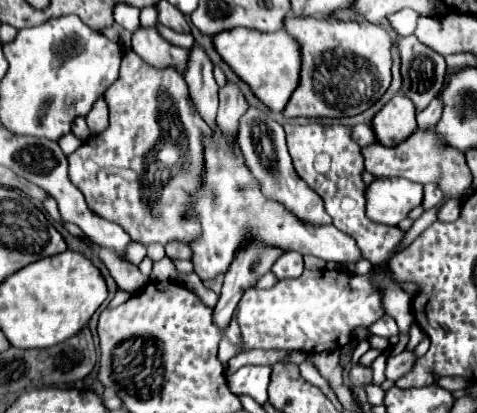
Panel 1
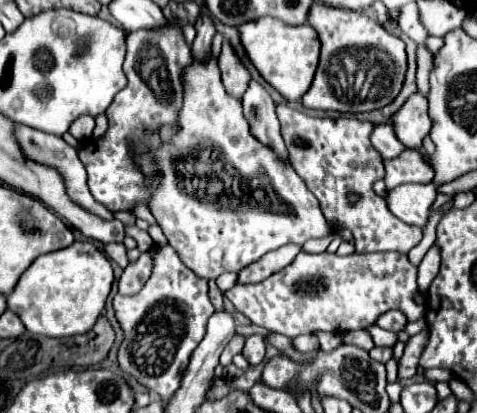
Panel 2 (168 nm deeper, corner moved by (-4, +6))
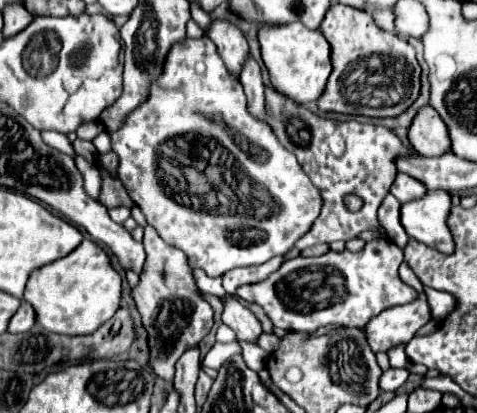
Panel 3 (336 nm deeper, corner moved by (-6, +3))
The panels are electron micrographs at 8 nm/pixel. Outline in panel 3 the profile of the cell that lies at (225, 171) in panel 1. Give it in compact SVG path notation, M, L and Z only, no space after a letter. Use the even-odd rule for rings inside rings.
M209 37L187 39L187 41L171 47L171 55L167 57L163 77L151 85L151 97L127 117L125 125L119 131L111 133L111 143L113 143L113 151L119 155L119 179L125 185L129 197L143 211L147 223L151 227L155 227L155 231L163 237L163 241L167 241L169 245L175 245L177 249L181 249L187 255L191 269L203 269L209 277L223 277L223 273L227 273L235 267L261 265L275 255L287 255L295 247L295 243L311 229L313 221L319 217L321 197L319 197L317 187L305 175L305 171L297 163L295 155L289 153L287 149L283 149L283 145L279 145L271 127L263 125L261 121L255 121L255 117L251 117L247 113L245 93L243 93L241 83L227 73L221 57L217 53L217 47Z

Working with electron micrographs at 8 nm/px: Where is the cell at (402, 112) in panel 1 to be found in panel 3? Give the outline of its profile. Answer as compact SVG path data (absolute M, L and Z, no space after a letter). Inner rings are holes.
M431 105L421 107L413 117L413 123L409 127L409 143L423 157L435 157L449 151L451 141L447 127Z

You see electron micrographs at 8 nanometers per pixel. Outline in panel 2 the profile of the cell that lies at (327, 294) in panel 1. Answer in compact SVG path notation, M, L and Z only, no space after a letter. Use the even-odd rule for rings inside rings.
M301 252L289 266L285 266L285 270L279 270L267 280L257 284L239 284L225 292L225 296L233 302L233 306L239 312L243 312L255 326L285 334L289 338L295 338L299 334L311 334L315 330L343 334L349 330L367 328L375 324L379 314L393 308L405 312L407 318L413 322L423 317L426 310L424 305L415 302L415 294L417 294L417 268L411 266L407 256L401 252L371 252L371 254L353 252L347 256L339 256L331 252L321 252L321 254Z

